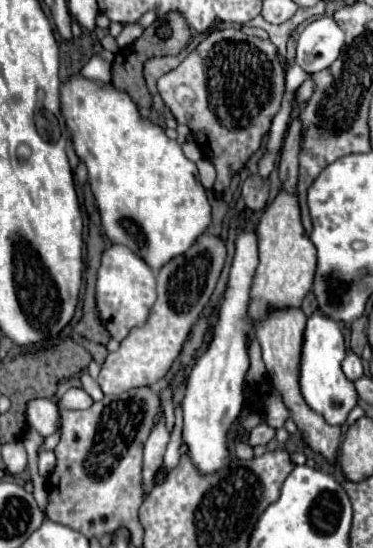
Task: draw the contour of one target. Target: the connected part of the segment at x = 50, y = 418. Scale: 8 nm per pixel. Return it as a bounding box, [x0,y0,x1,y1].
[27,400,57,436]

